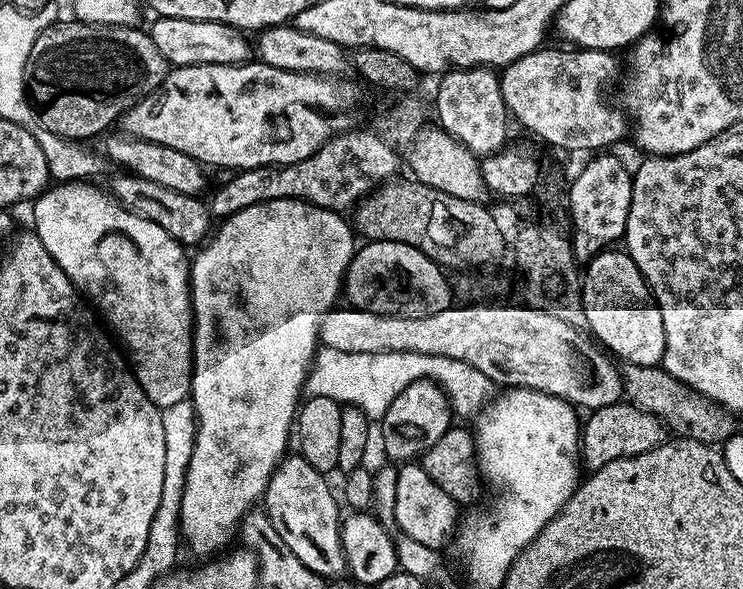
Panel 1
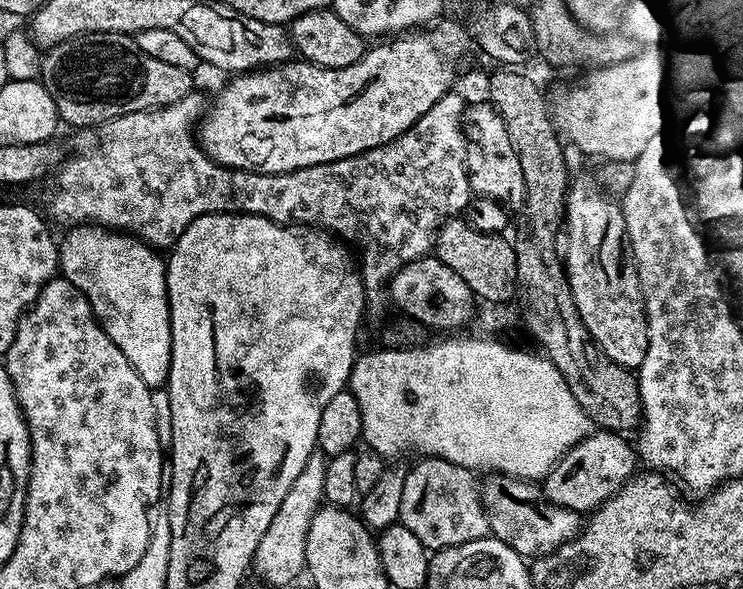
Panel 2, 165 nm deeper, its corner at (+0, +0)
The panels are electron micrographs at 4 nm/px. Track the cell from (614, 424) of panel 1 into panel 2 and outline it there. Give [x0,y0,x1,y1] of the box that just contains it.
[544,432,638,514]

